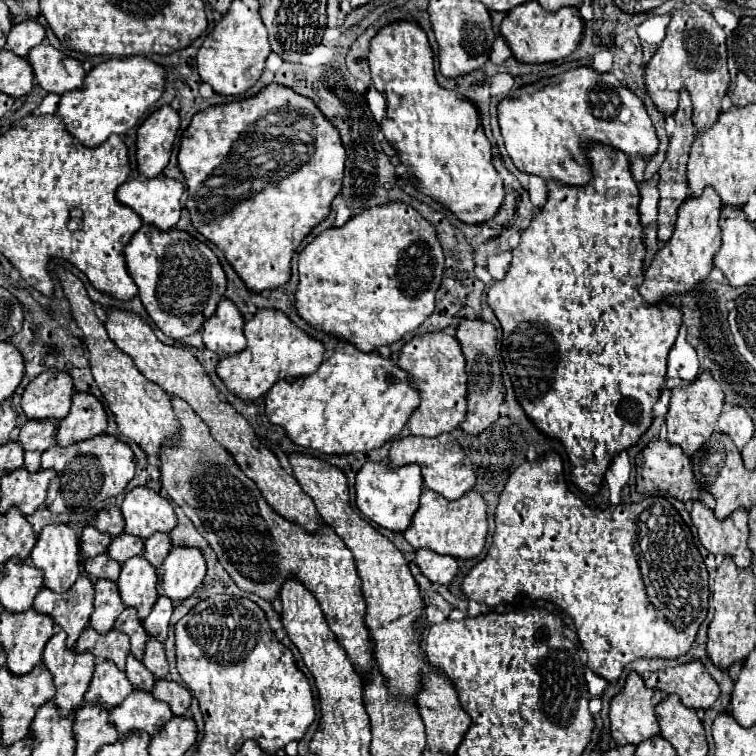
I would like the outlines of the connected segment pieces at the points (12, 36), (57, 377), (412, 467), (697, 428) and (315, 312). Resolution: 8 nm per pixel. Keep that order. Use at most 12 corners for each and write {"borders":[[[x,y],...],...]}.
{"borders":[[[37,20],[13,24],[5,48],[27,56],[43,42]],[[45,370],[23,392],[27,418],[65,418],[73,380]],[[367,460],[357,508],[403,532],[419,508],[419,464]],[[711,372],[671,390],[667,442],[691,456],[713,434],[723,390]],[[405,202],[299,254],[295,306],[363,352],[435,310],[445,254]]]}

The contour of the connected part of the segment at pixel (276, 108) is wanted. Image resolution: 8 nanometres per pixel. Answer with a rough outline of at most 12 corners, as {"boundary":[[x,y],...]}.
{"boundary":[[281,84],[197,112],[193,226],[253,292],[289,280],[345,170]]}

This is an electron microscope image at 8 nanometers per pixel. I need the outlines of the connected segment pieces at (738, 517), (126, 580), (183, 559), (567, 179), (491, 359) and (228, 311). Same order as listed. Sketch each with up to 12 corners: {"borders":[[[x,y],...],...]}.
{"borders":[[[693,502],[691,520],[701,544],[713,554],[751,564],[747,510],[719,520]],[[143,556],[123,562],[117,580],[125,606],[141,620],[159,598],[157,568]],[[171,548],[159,568],[161,594],[189,598],[205,580],[199,548]],[[577,66],[499,102],[519,170],[581,186],[585,142],[659,146],[635,92]],[[461,318],[467,360],[467,418],[479,434],[499,418],[505,398],[497,330]],[[223,298],[203,324],[203,344],[219,356],[247,346],[239,308]]]}

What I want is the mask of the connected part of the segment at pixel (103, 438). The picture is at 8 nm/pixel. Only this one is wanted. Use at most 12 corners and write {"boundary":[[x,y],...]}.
{"boundary":[[99,434],[51,446],[45,506],[97,508],[135,474],[129,444]]}

